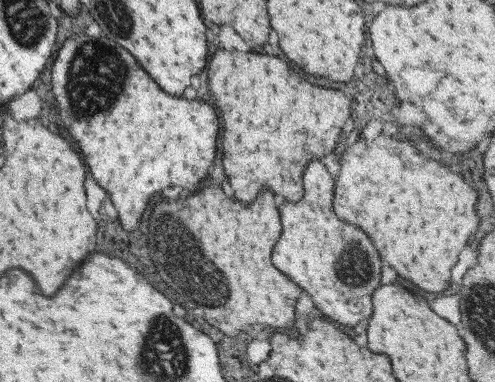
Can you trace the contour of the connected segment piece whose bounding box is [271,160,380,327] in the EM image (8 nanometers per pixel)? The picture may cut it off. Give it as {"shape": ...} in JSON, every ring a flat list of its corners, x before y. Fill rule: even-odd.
{"shape":[[314,160,308,164,308,170,304,170,304,190,306,194,298,202,286,202,280,208,282,216,282,232,278,239,271,259,274,266,278,266,292,282,295,282,315,304,315,307,340,324,356,326,362,320,366,320,372,314,372,294,380,286,380,256,374,250,370,238,356,226,350,226,342,220,338,220,332,210,332,192,334,192,334,180,324,168,320,160]]}

